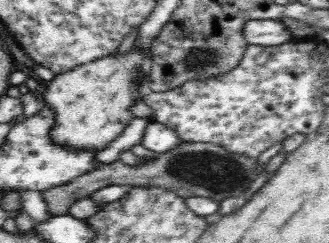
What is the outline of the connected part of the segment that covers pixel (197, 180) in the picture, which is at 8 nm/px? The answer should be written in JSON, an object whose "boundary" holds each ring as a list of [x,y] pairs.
{"boundary":[[[180,142],[176,148],[162,153],[155,153],[143,164],[128,165],[116,161],[110,164],[100,164],[97,169],[81,174],[69,183],[42,191],[44,200],[48,203],[50,216],[66,215],[68,208],[80,198],[90,197],[97,190],[111,187],[160,187],[170,190],[182,198],[201,196],[214,202],[241,196],[254,179],[260,174],[258,161],[244,154],[232,154],[230,151],[212,143]]]}

